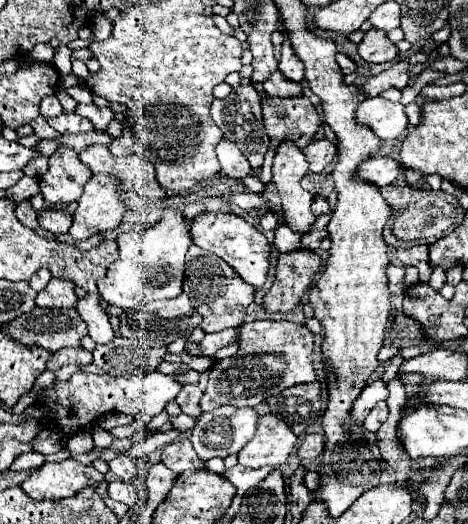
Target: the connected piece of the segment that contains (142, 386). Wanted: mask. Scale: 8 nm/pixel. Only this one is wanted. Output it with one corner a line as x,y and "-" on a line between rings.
77,372
71,376
69,382
53,382
53,386
49,386
41,396
39,402
43,402
55,416
55,426
61,432
71,432
71,430
79,430
91,422
95,422
101,414
107,412
123,412
123,414
131,414
137,416
139,412
145,412
149,416
157,416
167,402
175,400
175,396
181,392
181,384
161,372
149,372
143,376
133,376
133,378
115,378
115,376
107,376
107,374
85,374
85,372

